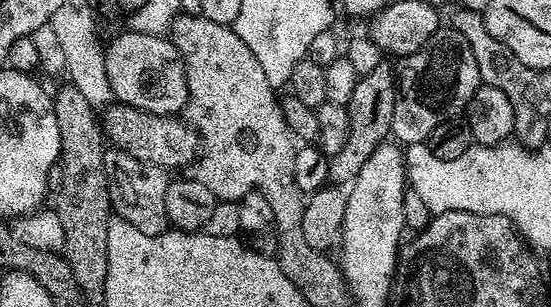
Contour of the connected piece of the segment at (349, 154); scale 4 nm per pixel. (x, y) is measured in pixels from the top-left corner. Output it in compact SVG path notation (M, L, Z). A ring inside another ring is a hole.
M382 61L376 64L376 68L372 68L372 72L361 75L356 84L356 89L352 91L352 100L348 100L346 111L348 112L348 128L350 135L348 140L340 152L329 155L330 159L330 177L329 181L335 187L345 187L354 181L354 177L360 172L360 168L364 168L364 160L368 160L368 156L372 156L372 152L383 142L391 137L390 129L392 128L392 112L394 111L394 97L398 94L396 85L396 70L393 65L389 66L389 61Z

